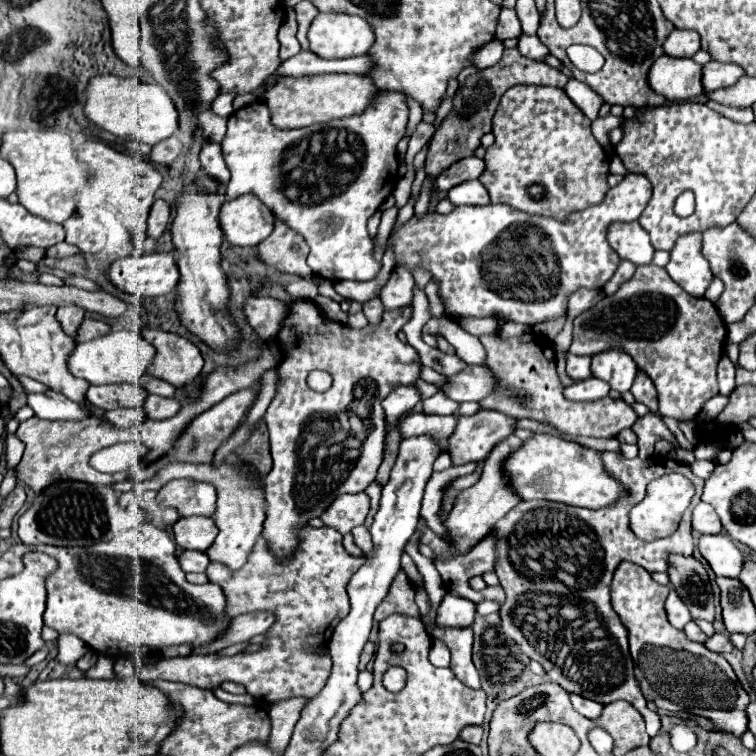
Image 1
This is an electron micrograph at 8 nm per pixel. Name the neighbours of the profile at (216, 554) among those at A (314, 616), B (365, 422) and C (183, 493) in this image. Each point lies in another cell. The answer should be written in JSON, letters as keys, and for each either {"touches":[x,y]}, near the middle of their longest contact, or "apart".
{"A":{"touches":[246,559]},"B":{"touches":[265,504]},"C":{"touches":[195,481]}}

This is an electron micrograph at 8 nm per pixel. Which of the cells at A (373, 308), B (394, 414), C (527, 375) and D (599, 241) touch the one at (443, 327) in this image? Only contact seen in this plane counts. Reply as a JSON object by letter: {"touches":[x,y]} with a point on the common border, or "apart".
{"A":"apart","B":"apart","C":{"touches":[485,350]},"D":{"touches":[452,319]}}

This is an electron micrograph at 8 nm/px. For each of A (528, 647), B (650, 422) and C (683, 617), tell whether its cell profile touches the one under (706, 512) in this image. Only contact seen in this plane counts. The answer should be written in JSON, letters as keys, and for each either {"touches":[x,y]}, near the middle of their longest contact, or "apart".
{"A":{"touches":[691,516]},"B":"apart","C":"apart"}

